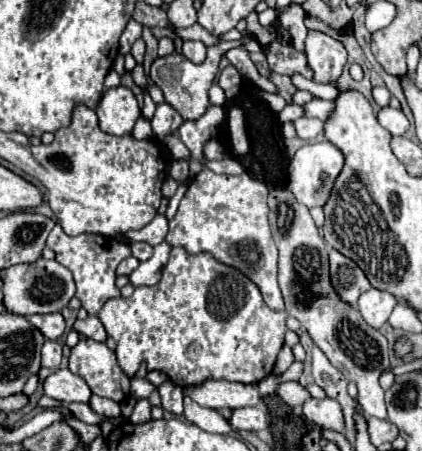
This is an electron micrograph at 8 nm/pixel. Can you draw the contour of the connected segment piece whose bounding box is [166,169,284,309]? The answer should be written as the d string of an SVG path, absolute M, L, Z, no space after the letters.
M202 169L188 185L186 195L182 197L178 211L174 215L174 219L170 221L170 231L166 235L166 243L170 247L182 247L186 249L190 255L196 253L210 253L216 261L230 265L234 269L238 269L240 273L244 273L250 281L254 281L264 297L264 303L270 309L284 309L284 301L282 301L282 293L278 289L278 251L276 245L272 241L272 231L268 225L268 189L264 183L252 179L248 173L242 175L218 175L210 169Z

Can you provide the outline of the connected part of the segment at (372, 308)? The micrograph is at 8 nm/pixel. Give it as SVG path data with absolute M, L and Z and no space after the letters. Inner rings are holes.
M368 289L358 299L358 311L362 313L364 321L376 329L380 329L388 321L394 305L396 297L380 289Z

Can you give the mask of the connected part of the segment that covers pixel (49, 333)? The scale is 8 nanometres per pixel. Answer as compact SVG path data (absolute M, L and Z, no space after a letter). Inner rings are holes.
M50 313L50 315L30 315L28 321L42 331L46 339L58 339L66 331L66 323L62 313Z

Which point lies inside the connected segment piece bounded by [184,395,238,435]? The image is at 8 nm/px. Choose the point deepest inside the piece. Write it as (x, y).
(208, 419)

